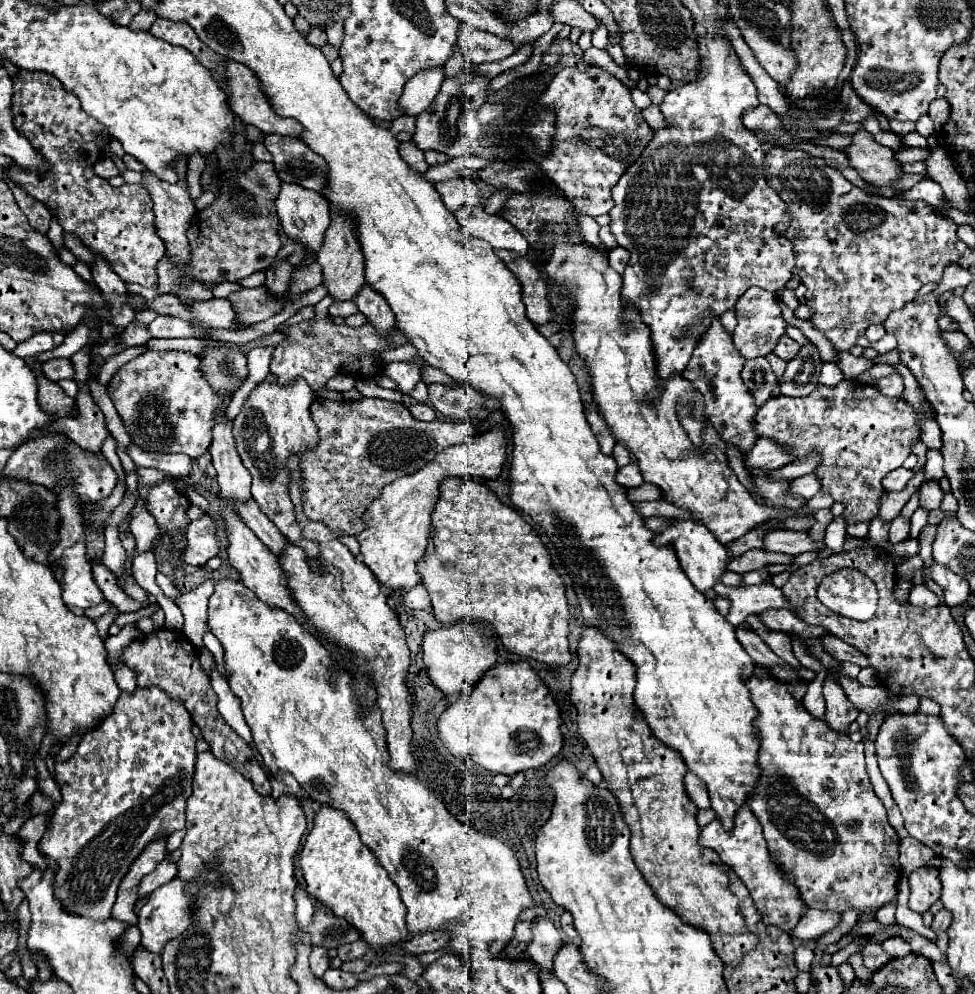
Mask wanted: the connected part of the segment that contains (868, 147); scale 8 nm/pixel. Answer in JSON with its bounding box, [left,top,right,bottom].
[844,128,904,186]

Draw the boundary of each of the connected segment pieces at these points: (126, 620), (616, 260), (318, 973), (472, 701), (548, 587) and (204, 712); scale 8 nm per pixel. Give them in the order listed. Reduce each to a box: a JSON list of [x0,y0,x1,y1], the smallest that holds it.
[[115,603,157,627],[608,246,628,272],[310,946,330,978],[438,662,564,776],[418,478,568,664],[120,630,272,796]]

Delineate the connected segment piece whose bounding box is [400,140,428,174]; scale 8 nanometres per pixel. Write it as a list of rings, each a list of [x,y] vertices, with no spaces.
[[[412,140],[400,144],[400,156],[402,156],[402,160],[408,162],[414,170],[418,170],[418,172],[422,172],[422,174],[428,170],[428,164],[426,164],[426,160],[424,160],[424,152],[420,152],[420,150],[414,146]]]

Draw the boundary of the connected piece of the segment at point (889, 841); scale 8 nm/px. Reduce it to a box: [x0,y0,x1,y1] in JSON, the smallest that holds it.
[746,676,900,914]

